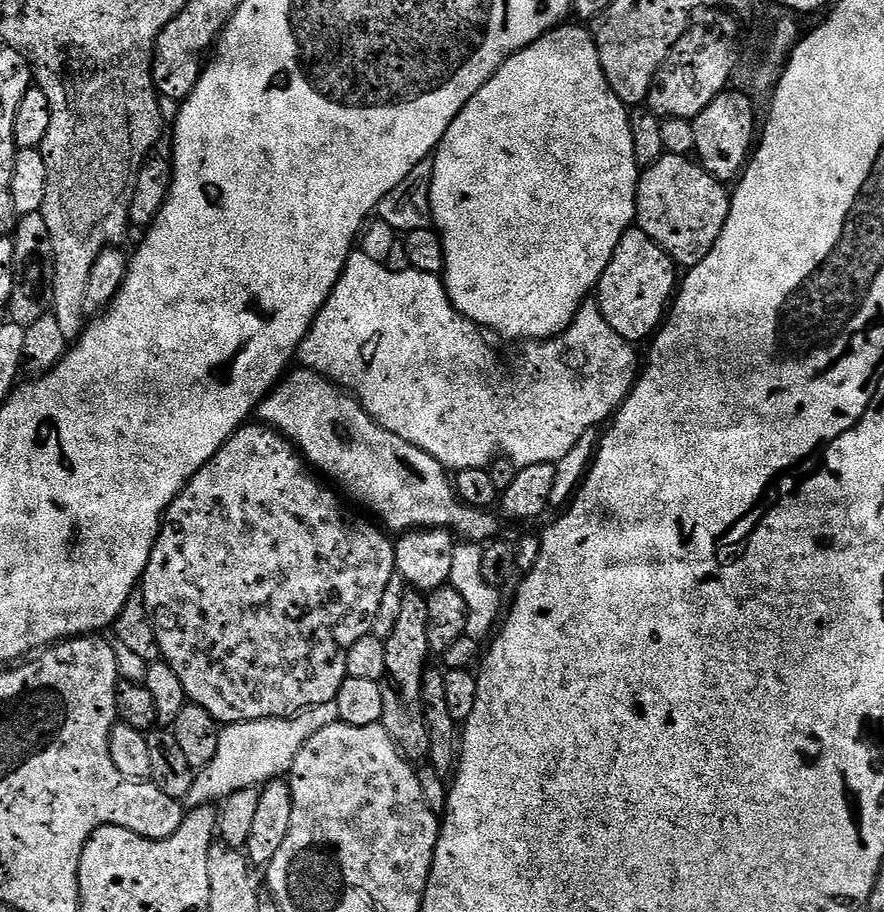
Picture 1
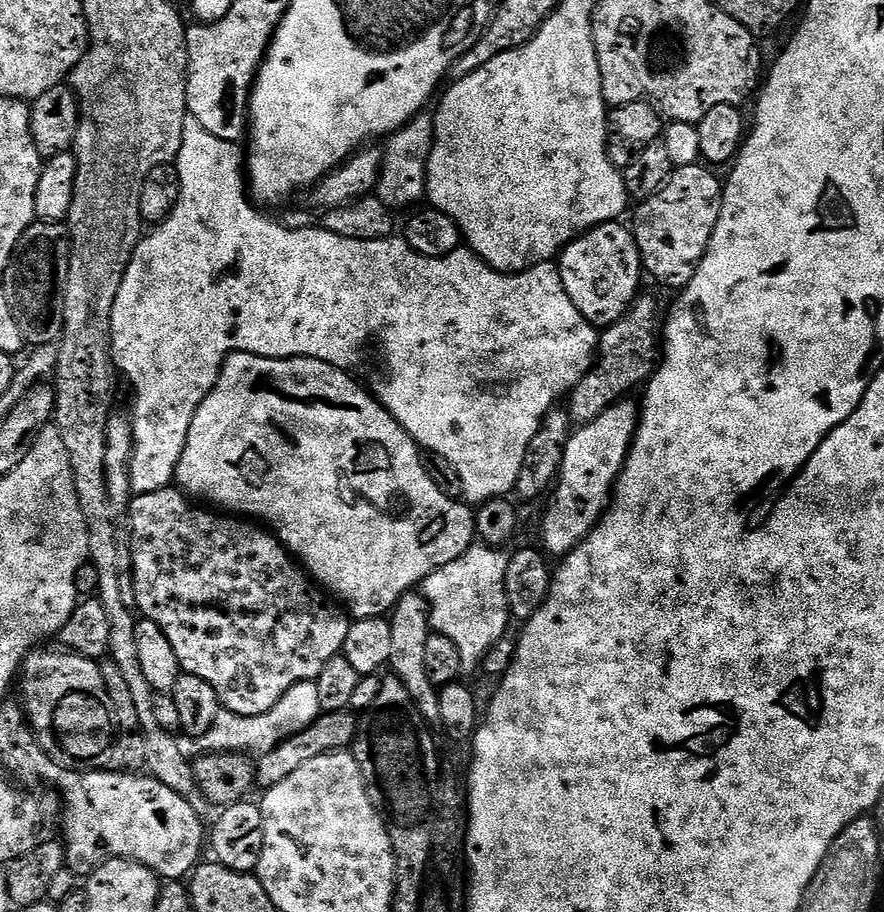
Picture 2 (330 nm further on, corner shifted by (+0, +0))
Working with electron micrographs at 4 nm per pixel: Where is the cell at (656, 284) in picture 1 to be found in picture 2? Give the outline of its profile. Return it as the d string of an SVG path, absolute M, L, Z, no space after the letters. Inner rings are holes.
M624 222L600 224L571 240L558 257L558 267L581 314L600 330L618 322L632 309L642 292L640 279L646 276L640 243L636 241L635 231Z

